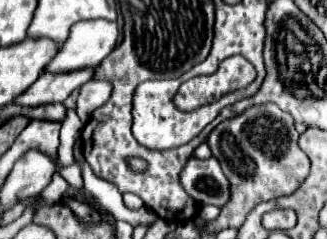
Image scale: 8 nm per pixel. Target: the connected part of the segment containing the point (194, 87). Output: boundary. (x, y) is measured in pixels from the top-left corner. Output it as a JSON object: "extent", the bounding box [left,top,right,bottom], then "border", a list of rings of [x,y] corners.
{"extent":[175,56,255,112],"border":[[[231,56],[219,64],[219,70],[209,76],[187,80],[175,94],[175,104],[189,112],[197,106],[211,104],[235,88],[245,88],[255,80],[255,68],[243,56]]]}

